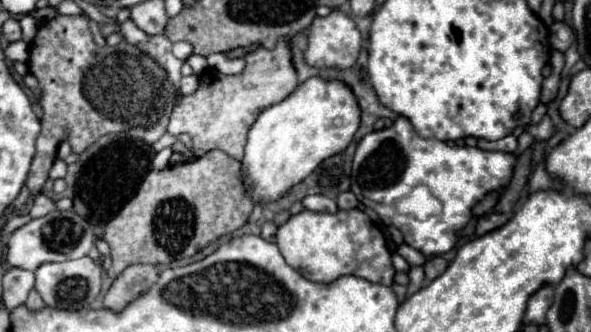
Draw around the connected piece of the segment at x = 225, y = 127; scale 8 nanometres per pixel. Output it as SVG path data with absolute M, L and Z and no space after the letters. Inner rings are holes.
M281 39L273 51L259 47L257 51L245 55L245 63L247 67L241 75L223 75L213 69L207 71L199 89L193 95L185 95L181 105L173 109L167 131L171 135L191 135L195 149L221 149L233 159L243 159L247 131L259 113L275 103L281 103L297 87L297 73L291 65L289 39Z

